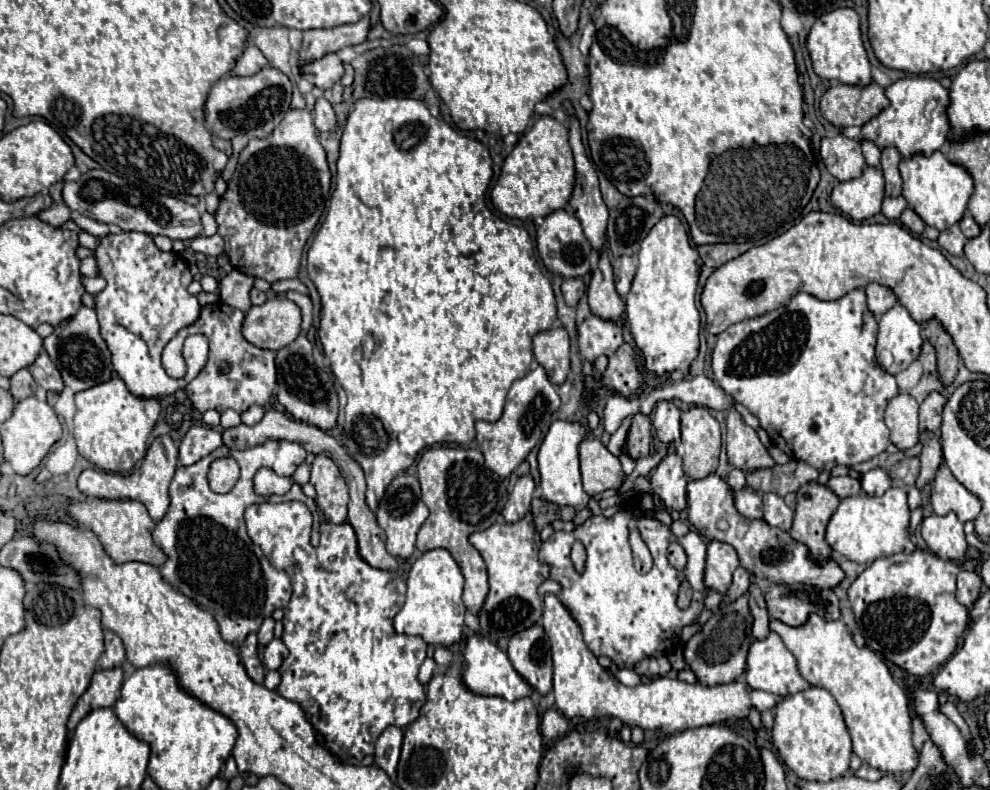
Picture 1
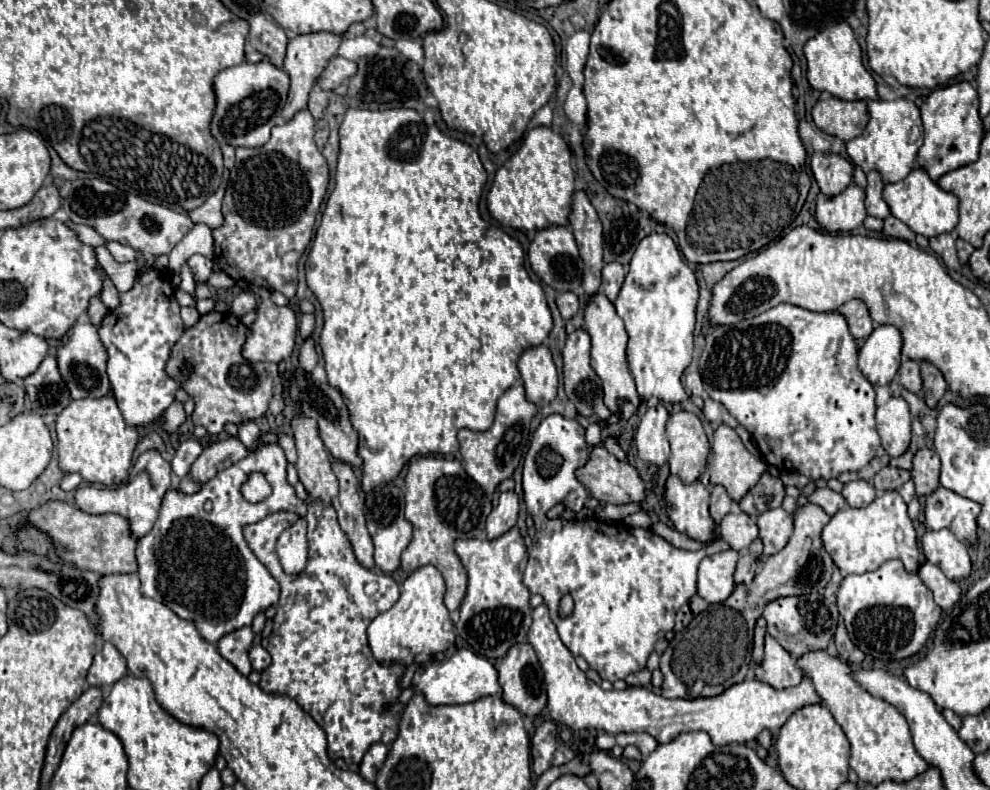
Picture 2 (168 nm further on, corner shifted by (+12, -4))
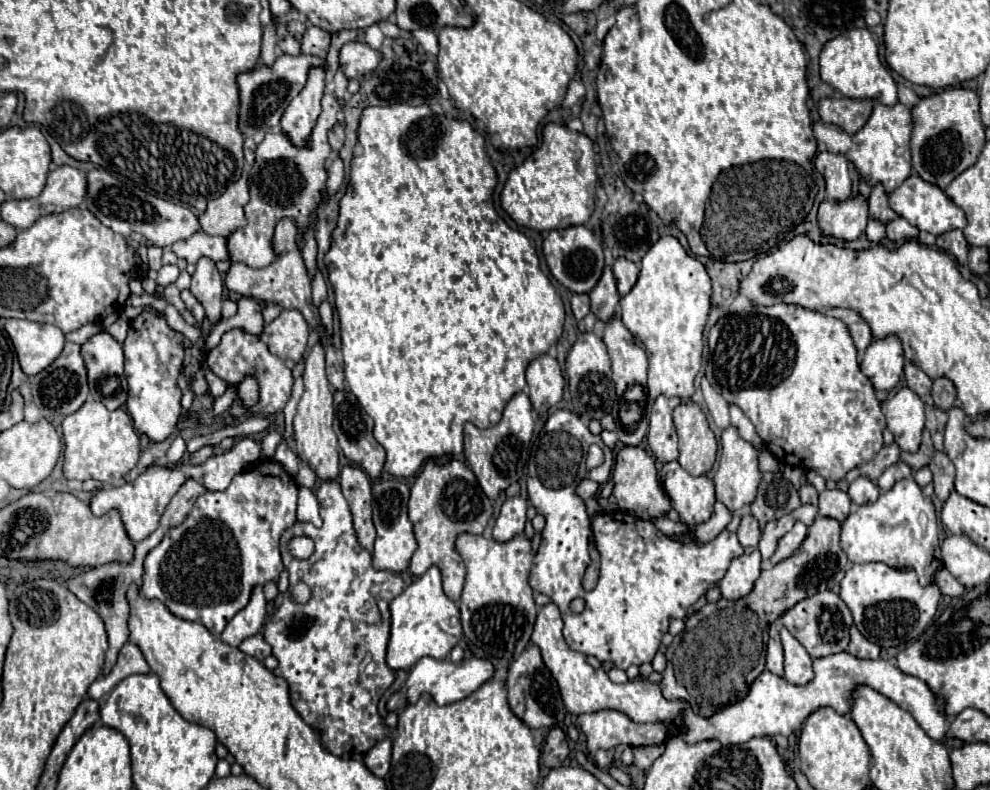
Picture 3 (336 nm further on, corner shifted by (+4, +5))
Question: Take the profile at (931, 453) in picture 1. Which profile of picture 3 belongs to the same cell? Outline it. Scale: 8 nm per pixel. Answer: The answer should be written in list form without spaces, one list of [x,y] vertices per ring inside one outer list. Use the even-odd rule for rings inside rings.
[[[936,451],[930,461],[930,471],[934,475],[934,493],[940,501],[946,501],[950,491],[954,489],[954,465],[944,451]]]

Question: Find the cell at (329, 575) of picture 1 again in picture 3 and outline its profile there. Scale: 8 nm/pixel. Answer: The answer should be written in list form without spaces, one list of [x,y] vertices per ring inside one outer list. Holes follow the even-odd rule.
[[[338,481],[322,483],[316,497],[320,503],[322,527],[296,521],[280,537],[282,561],[286,571],[290,573],[290,589],[298,581],[306,581],[308,587],[312,589],[312,597],[308,603],[300,605],[292,601],[290,593],[286,593],[284,603],[264,625],[264,639],[272,645],[272,655],[278,659],[278,667],[274,669],[274,673],[288,681],[294,709],[308,725],[316,727],[322,733],[324,747],[332,755],[366,753],[370,747],[374,747],[374,743],[394,735],[394,729],[388,727],[378,713],[378,701],[384,695],[384,691],[390,689],[390,685],[394,683],[394,671],[386,665],[386,643],[390,637],[388,605],[394,597],[402,593],[404,581],[398,573],[376,569],[372,563],[372,555],[360,547],[352,527],[350,509]],[[294,535],[308,535],[314,539],[316,551],[310,559],[300,561],[288,553],[286,543]]]

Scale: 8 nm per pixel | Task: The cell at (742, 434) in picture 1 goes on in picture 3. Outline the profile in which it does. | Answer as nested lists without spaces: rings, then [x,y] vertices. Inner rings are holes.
[[[734,425],[724,429],[720,442],[722,445],[720,465],[718,465],[718,471],[714,475],[716,499],[726,503],[726,507],[730,507],[730,511],[736,511],[736,509],[740,509],[744,505],[750,505],[754,501],[754,497],[756,497],[756,489],[758,489],[760,481],[762,481],[762,471],[760,471],[760,465],[758,465],[760,449],[756,449],[754,445],[744,441],[738,435],[738,429]]]

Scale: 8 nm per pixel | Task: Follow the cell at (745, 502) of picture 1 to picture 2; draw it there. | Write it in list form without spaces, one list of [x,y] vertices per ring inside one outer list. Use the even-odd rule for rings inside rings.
[[[744,512],[726,514],[718,530],[722,540],[726,540],[732,550],[746,550],[752,544],[752,540],[758,538],[756,520]]]

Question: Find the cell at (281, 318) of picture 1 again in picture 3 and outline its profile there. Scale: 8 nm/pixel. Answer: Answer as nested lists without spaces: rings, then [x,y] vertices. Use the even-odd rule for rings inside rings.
[[[284,309],[272,323],[264,327],[268,351],[284,361],[298,363],[306,353],[308,325],[298,309]]]

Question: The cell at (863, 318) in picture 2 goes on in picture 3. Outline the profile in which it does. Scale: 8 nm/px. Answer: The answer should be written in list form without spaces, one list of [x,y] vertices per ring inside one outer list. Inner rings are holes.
[[[828,309],[828,311],[824,311],[824,313],[830,315],[830,317],[838,317],[838,319],[842,319],[842,321],[848,325],[850,335],[852,335],[852,339],[854,339],[854,345],[856,345],[856,349],[858,349],[860,353],[870,345],[870,341],[872,341],[872,331],[870,331],[868,323],[860,317],[858,311],[854,311],[854,309]]]

